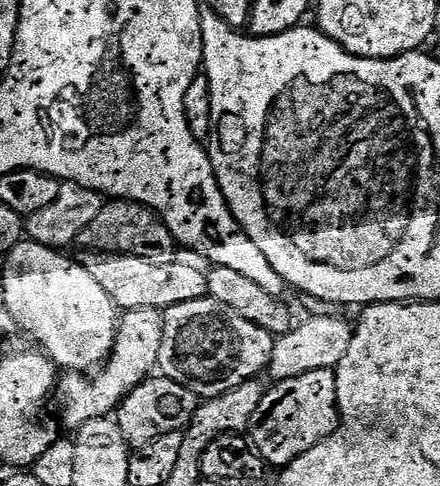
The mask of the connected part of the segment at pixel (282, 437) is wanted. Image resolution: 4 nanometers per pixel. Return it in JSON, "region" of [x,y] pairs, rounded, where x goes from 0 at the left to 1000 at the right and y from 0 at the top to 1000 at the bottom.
{"region":[[[720,759],[616,790],[573,854],[564,899],[607,959],[648,961],[768,883],[768,815],[759,759]]]}

